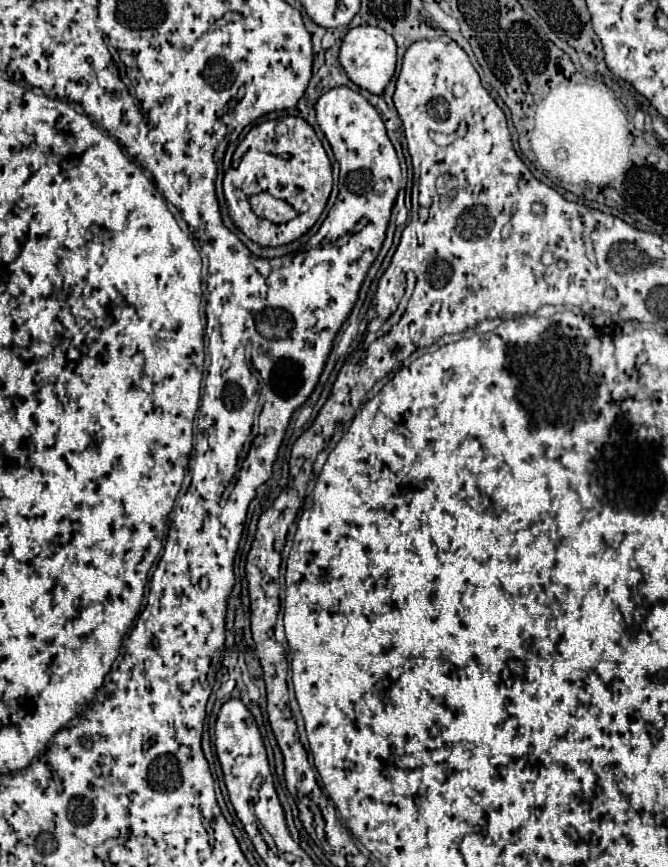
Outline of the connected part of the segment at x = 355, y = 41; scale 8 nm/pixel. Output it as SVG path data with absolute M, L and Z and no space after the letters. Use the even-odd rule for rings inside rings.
M360 25L346 33L340 47L340 65L344 67L348 79L374 95L382 95L386 85L390 83L396 67L396 41L380 27Z

